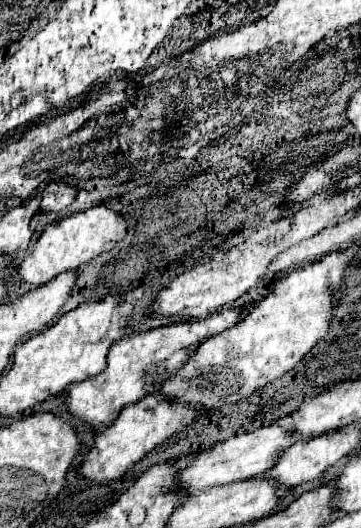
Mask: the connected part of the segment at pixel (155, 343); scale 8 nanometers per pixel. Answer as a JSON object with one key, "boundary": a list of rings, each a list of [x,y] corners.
{"boundary":[[[221,309],[219,313],[213,313],[211,317],[201,321],[183,321],[175,325],[165,325],[159,329],[133,333],[115,341],[109,349],[107,367],[103,373],[89,377],[81,383],[73,383],[65,389],[67,413],[79,417],[97,431],[105,429],[105,425],[113,423],[113,417],[117,417],[123,405],[129,405],[131,401],[137,401],[159,389],[165,377],[171,377],[177,369],[181,369],[185,357],[189,357],[189,353],[193,353],[193,349],[197,349],[201,341],[207,341],[209,337],[229,329],[229,325],[235,325],[243,315],[245,309],[243,311]]]}

